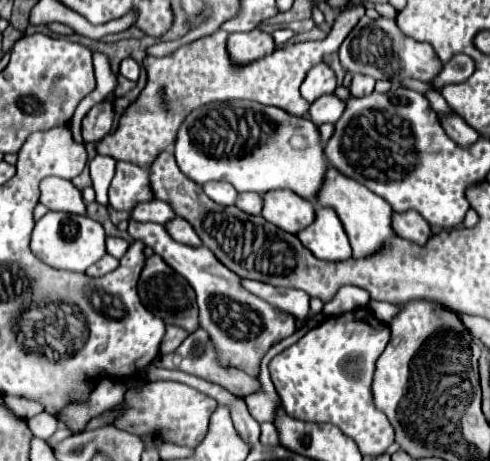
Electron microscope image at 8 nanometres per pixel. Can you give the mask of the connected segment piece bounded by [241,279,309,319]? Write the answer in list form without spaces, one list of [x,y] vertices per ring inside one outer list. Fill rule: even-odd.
[[[241,279],[241,285],[249,293],[265,299],[273,307],[277,307],[277,309],[281,309],[281,311],[285,311],[297,319],[305,319],[309,315],[309,295],[303,291],[277,289],[273,285],[267,285],[261,281],[251,281],[251,279]]]

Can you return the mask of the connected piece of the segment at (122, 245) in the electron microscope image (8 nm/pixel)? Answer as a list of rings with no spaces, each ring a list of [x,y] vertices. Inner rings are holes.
[[[107,237],[107,253],[113,255],[115,259],[121,259],[129,249],[129,243],[125,239],[119,239],[119,237]]]

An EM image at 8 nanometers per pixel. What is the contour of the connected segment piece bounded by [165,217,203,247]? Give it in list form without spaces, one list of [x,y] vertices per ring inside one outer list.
[[[175,217],[173,221],[169,221],[169,225],[165,225],[165,229],[169,229],[169,235],[175,239],[175,241],[181,241],[185,245],[193,245],[193,247],[199,247],[203,245],[203,241],[199,239],[199,235],[195,233],[195,229],[181,217]]]

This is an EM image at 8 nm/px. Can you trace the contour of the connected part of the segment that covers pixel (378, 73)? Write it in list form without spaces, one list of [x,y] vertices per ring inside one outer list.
[[[367,15],[359,19],[359,23],[353,27],[353,31],[345,37],[345,41],[339,47],[339,59],[345,71],[349,73],[363,73],[371,75],[373,79],[401,79],[401,77],[413,77],[425,83],[431,83],[431,79],[441,71],[441,61],[437,61],[437,55],[433,53],[433,47],[427,43],[415,43],[411,37],[401,33],[395,21],[391,19],[369,19]]]

